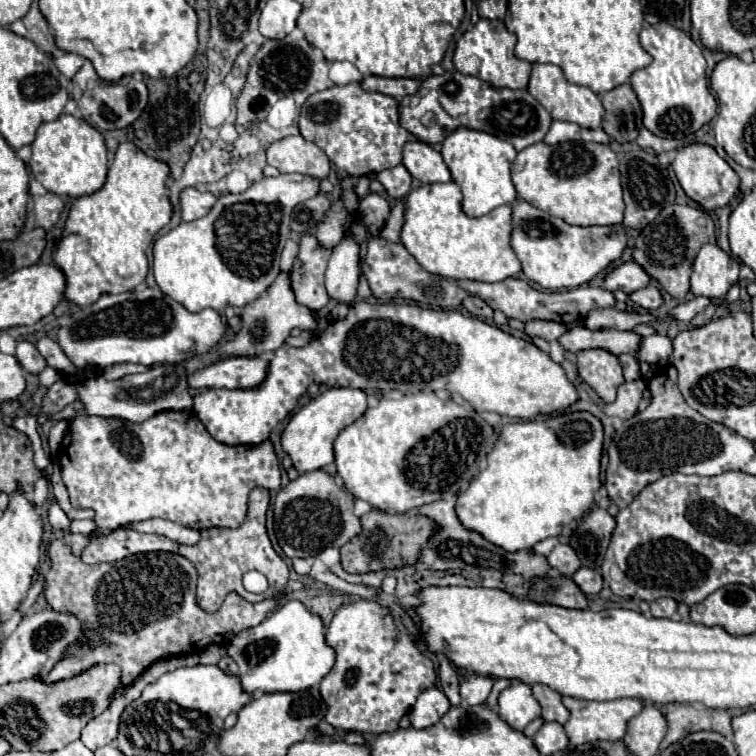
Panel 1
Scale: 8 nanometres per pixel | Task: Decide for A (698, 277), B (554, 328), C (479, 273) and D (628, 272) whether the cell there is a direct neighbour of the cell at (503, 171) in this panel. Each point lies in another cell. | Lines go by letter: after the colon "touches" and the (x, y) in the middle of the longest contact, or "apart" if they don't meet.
A: apart
B: apart
C: touches (462, 203)
D: apart

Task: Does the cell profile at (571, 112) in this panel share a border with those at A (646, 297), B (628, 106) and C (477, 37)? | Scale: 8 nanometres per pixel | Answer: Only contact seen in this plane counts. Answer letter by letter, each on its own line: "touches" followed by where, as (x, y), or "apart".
A: apart
B: touches (604, 111)
C: touches (529, 76)

